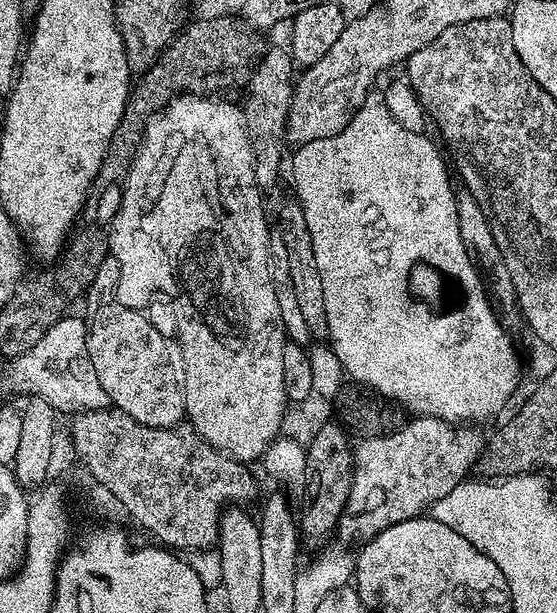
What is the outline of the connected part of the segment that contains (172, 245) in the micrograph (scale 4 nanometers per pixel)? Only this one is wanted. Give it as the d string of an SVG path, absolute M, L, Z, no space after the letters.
M180 94L169 99L163 108L148 121L144 130L144 141L136 152L134 162L124 179L124 193L120 209L112 220L108 234L110 255L118 258L120 271L116 278L116 301L127 308L143 309L144 300L155 292L172 299L172 312L176 315L176 340L180 343L178 360L182 365L182 387L184 390L184 414L187 423L210 446L241 462L253 462L281 435L283 414L290 401L282 382L282 350L286 343L284 323L278 314L278 298L274 298L272 275L268 269L268 234L270 225L264 217L262 191L255 182L254 160L251 157L250 141L247 138L246 122L239 103L231 104L228 98L217 98L212 94Z

